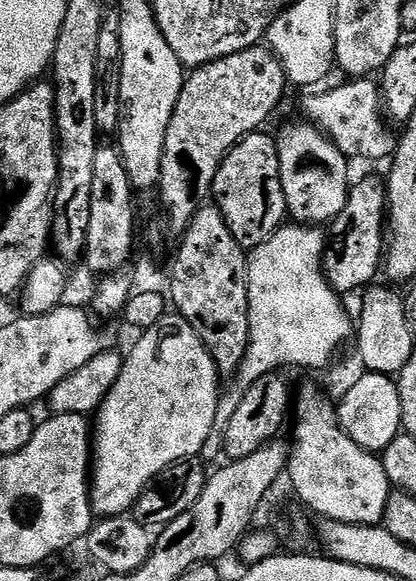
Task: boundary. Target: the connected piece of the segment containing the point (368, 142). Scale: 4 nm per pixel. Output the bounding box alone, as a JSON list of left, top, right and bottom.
[303,77,398,161]

